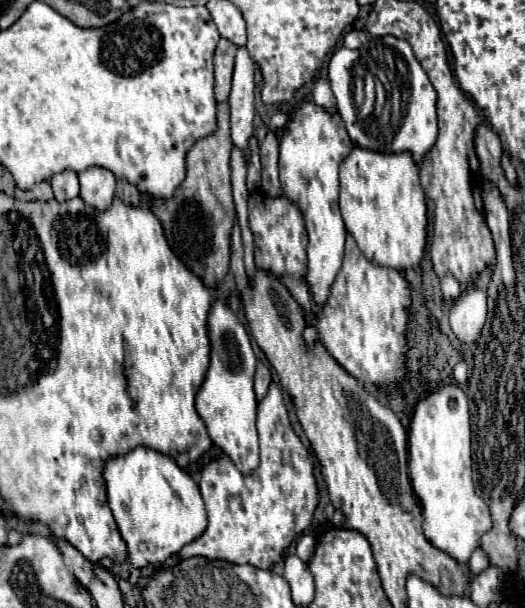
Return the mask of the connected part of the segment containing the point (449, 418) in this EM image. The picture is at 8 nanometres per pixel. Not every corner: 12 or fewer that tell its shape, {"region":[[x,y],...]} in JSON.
{"region":[[439,385],[409,425],[425,537],[467,563],[491,509],[467,485],[463,389]]}

